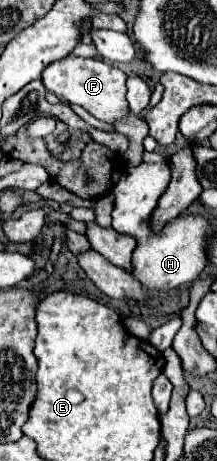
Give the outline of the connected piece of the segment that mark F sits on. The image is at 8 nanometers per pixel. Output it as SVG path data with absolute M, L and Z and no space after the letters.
M67 56L61 60L55 60L51 66L43 70L43 86L59 96L61 100L67 100L69 104L83 106L89 114L93 114L97 120L103 120L107 124L115 124L117 120L123 120L129 116L129 104L125 98L125 80L127 76L107 62L95 60L95 58L77 58Z

